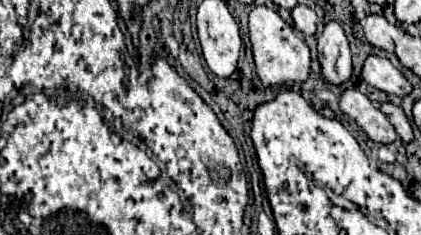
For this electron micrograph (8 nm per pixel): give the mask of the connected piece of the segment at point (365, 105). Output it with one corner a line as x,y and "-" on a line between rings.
346,90
340,98
340,110
352,120
356,120
356,124
368,134
370,140
378,144
390,144
396,140
394,126
386,120
380,108
376,108
370,98
360,90

